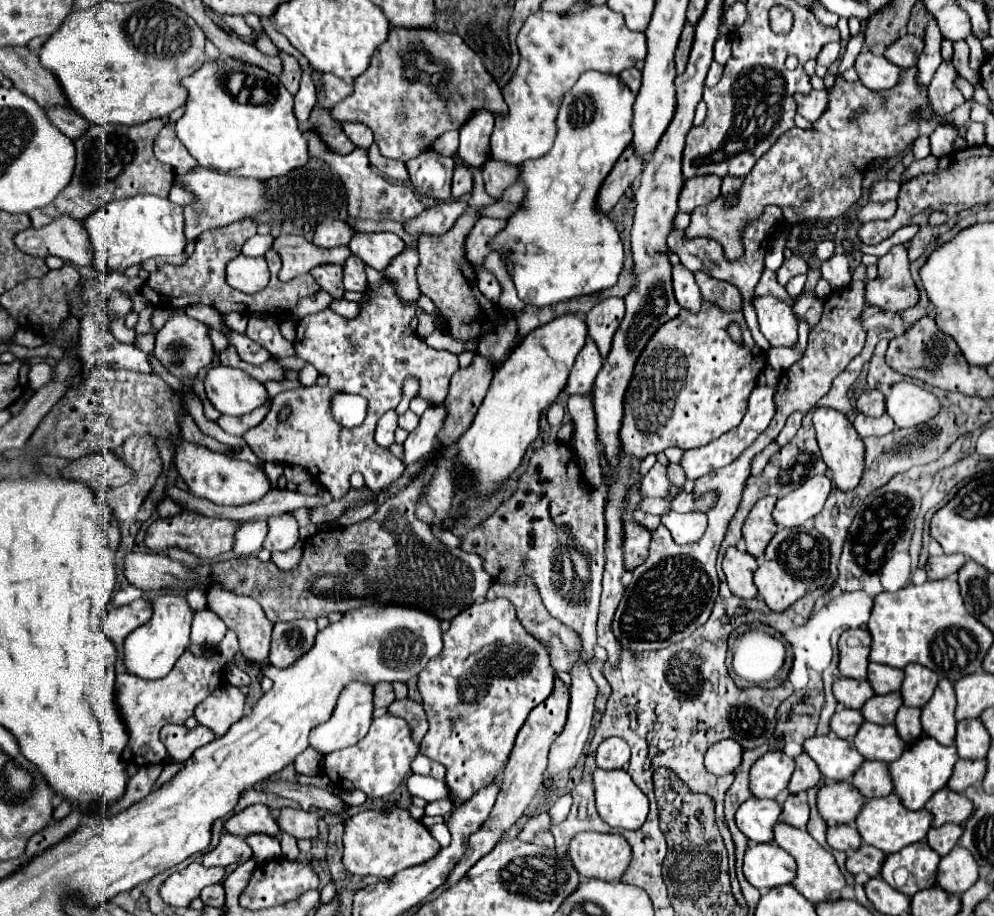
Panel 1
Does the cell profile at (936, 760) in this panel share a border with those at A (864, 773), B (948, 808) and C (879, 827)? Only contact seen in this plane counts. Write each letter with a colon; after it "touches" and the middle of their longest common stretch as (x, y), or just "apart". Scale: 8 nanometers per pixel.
A: touches (890, 777)
B: touches (933, 794)
C: touches (903, 804)

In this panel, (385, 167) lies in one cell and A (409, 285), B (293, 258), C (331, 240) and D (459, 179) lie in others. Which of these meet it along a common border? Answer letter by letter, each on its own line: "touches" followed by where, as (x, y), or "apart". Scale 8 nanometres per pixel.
A: apart
B: apart
C: apart
D: apart

